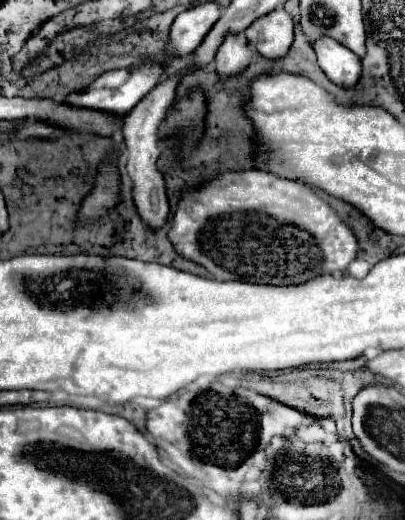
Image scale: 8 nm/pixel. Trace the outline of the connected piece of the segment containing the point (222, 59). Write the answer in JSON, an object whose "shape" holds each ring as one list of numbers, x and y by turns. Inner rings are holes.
{"shape":[[227,36,215,56,215,72,221,78,233,78,241,74,253,58,253,48,243,36]]}

